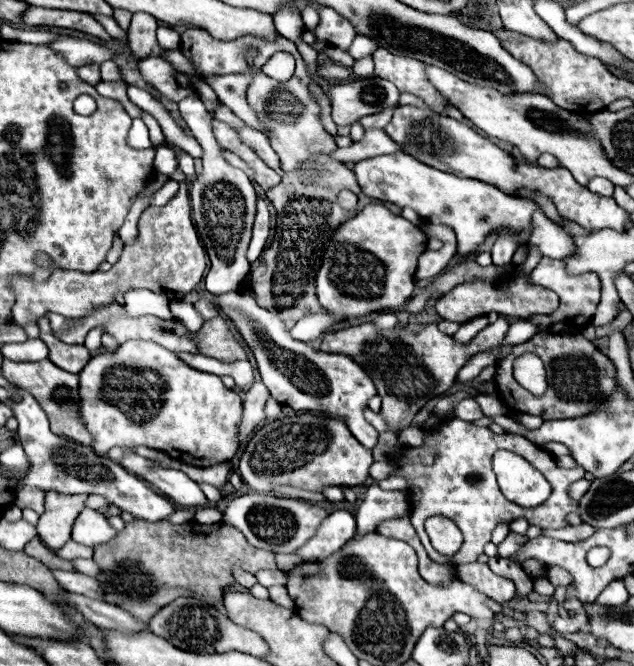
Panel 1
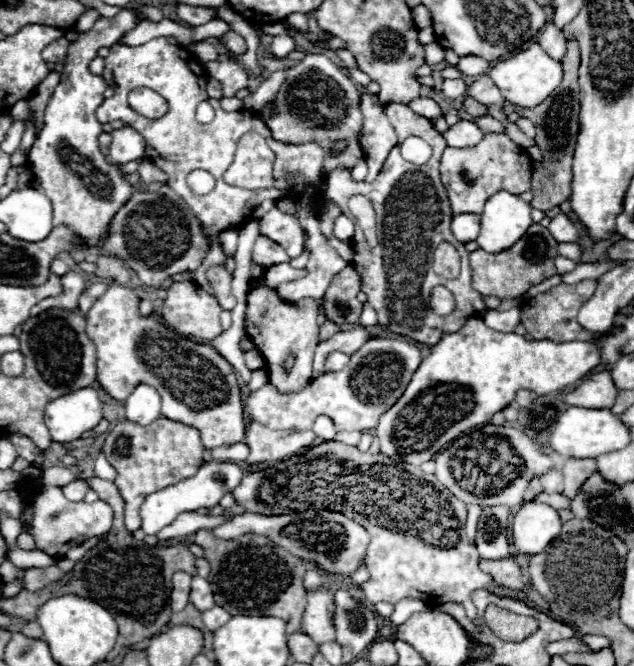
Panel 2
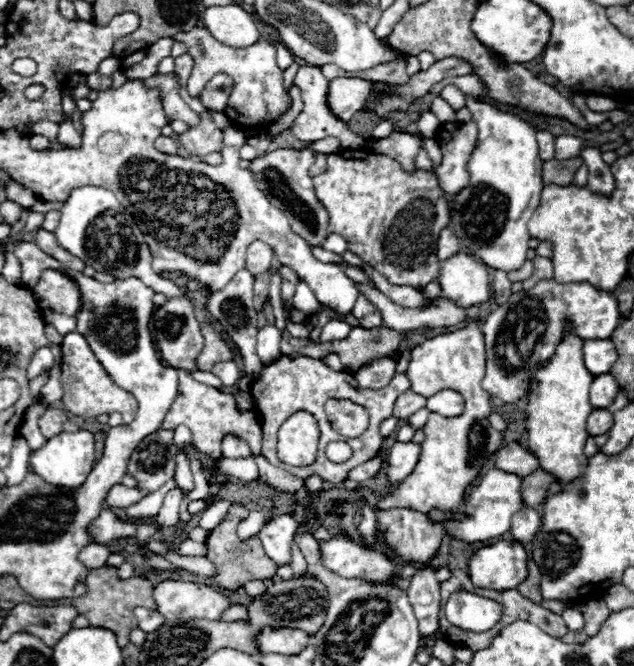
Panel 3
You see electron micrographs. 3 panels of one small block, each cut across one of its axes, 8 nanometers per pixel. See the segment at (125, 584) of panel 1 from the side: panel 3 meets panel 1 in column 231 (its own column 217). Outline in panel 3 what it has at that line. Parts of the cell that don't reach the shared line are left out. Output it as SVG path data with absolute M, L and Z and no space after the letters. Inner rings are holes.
M226 518L220 522L220 526L216 526L214 530L210 530L210 536L206 540L206 558L216 566L214 582L218 586L226 588L226 590L238 590L238 588L242 588L250 580L272 578L276 574L276 568L278 568L264 554L264 548L260 544L260 540L248 540L248 542L240 544L240 540L236 540L236 524L232 524L232 520L226 520ZM232 576L236 580L232 580Z

